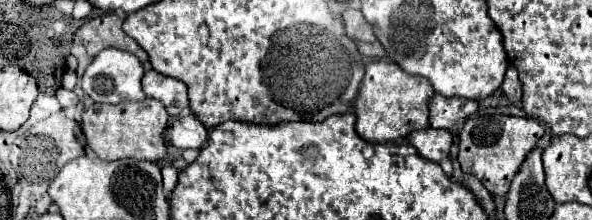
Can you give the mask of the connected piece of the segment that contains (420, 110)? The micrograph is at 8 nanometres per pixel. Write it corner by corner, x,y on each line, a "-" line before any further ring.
371,61
365,67
365,77
359,95
353,103
357,115
357,133
369,143
389,143
405,139
411,131
429,127
429,99
433,87
425,77
413,77
391,61

